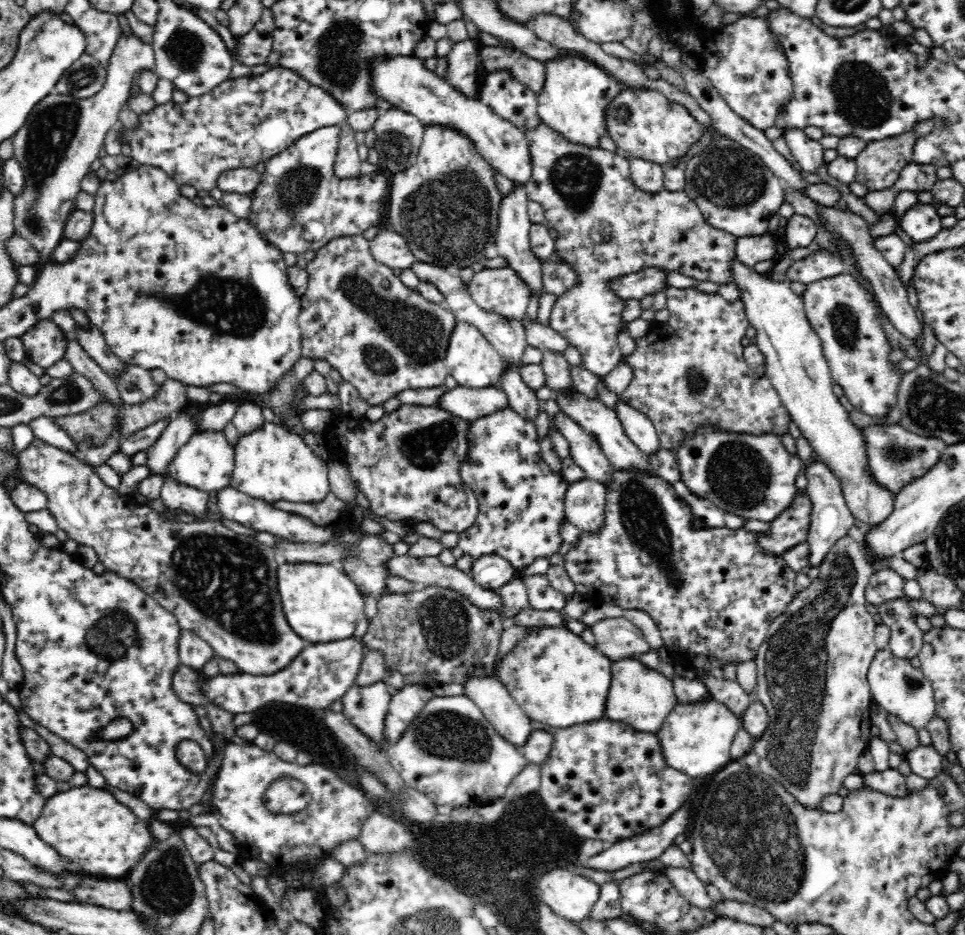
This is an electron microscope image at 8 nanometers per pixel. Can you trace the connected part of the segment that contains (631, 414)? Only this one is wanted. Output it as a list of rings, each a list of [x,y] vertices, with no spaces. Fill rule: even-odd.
[[[621,395],[617,397],[618,402],[614,410],[625,434],[642,453],[656,453],[661,448],[661,443],[654,423],[634,406],[628,405]]]

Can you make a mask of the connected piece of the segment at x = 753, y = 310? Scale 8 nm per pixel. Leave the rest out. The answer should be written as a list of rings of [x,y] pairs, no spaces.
[[[738,260],[732,263],[731,269],[735,284],[741,293],[740,300],[744,303],[746,318],[756,329],[755,344],[765,358],[764,376],[774,385],[782,405],[787,409],[787,414],[800,429],[801,436],[808,441],[812,451],[839,481],[842,495],[846,499],[846,505],[854,517],[855,524],[858,527],[865,526],[865,533],[868,532],[890,516],[894,510],[895,493],[880,485],[868,467],[868,447],[866,447],[864,430],[850,421],[850,412],[844,408],[840,398],[832,391],[835,381],[832,380],[831,370],[823,353],[822,341],[807,319],[801,295],[796,294],[785,279],[774,281]]]

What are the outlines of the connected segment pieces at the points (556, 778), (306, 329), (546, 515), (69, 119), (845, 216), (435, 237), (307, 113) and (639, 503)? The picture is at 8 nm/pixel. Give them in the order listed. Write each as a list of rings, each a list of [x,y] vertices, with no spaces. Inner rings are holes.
[[[605,718],[601,721],[556,729],[548,758],[541,765],[540,796],[556,819],[572,828],[583,839],[603,840],[607,846],[649,831],[668,820],[688,800],[696,782],[668,765],[655,733],[640,732],[634,727]]]
[[[362,235],[338,236],[324,244],[322,248],[315,251],[314,258],[307,264],[305,270],[309,274],[306,292],[300,295],[301,310],[298,317],[299,325],[302,331],[301,351],[303,357],[312,359],[322,358],[330,363],[331,368],[335,368],[344,381],[348,381],[358,391],[360,406],[365,408],[369,406],[384,405],[391,398],[401,395],[404,391],[410,389],[420,391],[421,389],[431,389],[444,384],[449,370],[445,365],[445,356],[448,349],[450,334],[454,329],[454,324],[458,321],[454,313],[445,305],[435,301],[426,300],[417,290],[406,287],[399,276],[394,275],[393,269],[384,264],[378,263],[370,254],[368,240]]]
[[[510,408],[470,422],[470,452],[460,470],[460,477],[475,492],[479,511],[476,522],[460,533],[458,546],[465,554],[474,558],[498,555],[520,571],[540,556],[551,556],[559,552],[563,539],[558,530],[560,522],[565,518],[564,496],[569,482],[548,468],[540,449],[535,424],[523,420]]]
[[[135,35],[121,36],[110,58],[104,86],[93,97],[76,99],[73,96],[52,92],[37,102],[26,118],[26,122],[13,136],[15,159],[25,172],[23,193],[14,200],[15,234],[25,238],[42,254],[39,262],[50,263],[53,250],[64,239],[64,227],[70,213],[76,210],[76,194],[81,190],[81,182],[88,174],[92,162],[103,154],[105,136],[110,128],[118,126],[118,113],[127,104],[132,78],[138,70],[155,72],[156,60],[153,45],[145,44]]]
[[[820,205],[821,216],[823,216],[823,226],[829,231],[824,231],[820,229],[817,231],[817,237],[813,240],[810,246],[801,248],[799,250],[786,250],[786,255],[790,258],[792,262],[796,262],[804,256],[810,254],[810,250],[816,250],[816,248],[827,248],[830,252],[834,254],[838,253],[838,247],[836,247],[836,241],[832,239],[832,236],[841,236],[855,254],[857,260],[857,269],[863,274],[864,278],[869,280],[871,286],[873,286],[873,291],[875,296],[877,296],[877,302],[881,306],[881,310],[885,312],[885,315],[890,319],[890,322],[894,325],[894,328],[898,329],[904,336],[916,342],[921,336],[921,324],[916,316],[916,310],[906,296],[906,287],[900,280],[896,269],[884,259],[882,253],[878,251],[875,245],[872,245],[874,239],[870,234],[870,224],[864,219],[864,217],[849,212],[842,212],[842,210],[836,210],[836,208],[822,207]]]
[[[425,125],[415,163],[389,176],[389,210],[382,226],[398,232],[406,239],[415,260],[444,268],[465,268],[496,255],[495,234],[502,194],[494,183],[493,166],[482,158],[474,143],[462,133],[442,125]]]
[[[277,66],[254,78],[247,78],[247,76],[244,76],[236,80],[225,80],[225,82],[218,84],[218,86],[214,87],[209,93],[203,94],[202,96],[190,97],[189,101],[182,104],[175,103],[172,100],[158,105],[149,113],[139,115],[139,127],[137,129],[130,131],[130,129],[124,127],[124,130],[126,140],[128,140],[128,144],[132,147],[131,157],[134,160],[137,160],[142,165],[152,165],[162,169],[179,185],[187,184],[188,186],[194,186],[198,191],[208,190],[210,192],[213,188],[218,188],[218,176],[227,170],[234,170],[237,168],[252,169],[257,164],[260,164],[260,162],[265,163],[270,157],[276,156],[278,153],[286,150],[291,144],[294,144],[294,142],[309,132],[314,132],[318,130],[318,128],[324,128],[325,126],[344,126],[347,118],[344,109],[345,108],[342,107],[330,93],[324,91],[324,89],[310,84],[308,81],[286,68]]]
[[[614,469],[611,480],[606,486],[606,506],[604,522],[596,532],[580,530],[578,543],[572,545],[570,551],[564,556],[564,567],[568,576],[575,584],[575,592],[582,594],[584,600],[592,606],[614,604],[623,609],[640,609],[647,612],[663,639],[663,646],[674,661],[692,669],[698,676],[712,674],[719,678],[723,676],[723,666],[755,660],[758,649],[767,638],[767,630],[776,616],[782,614],[786,607],[797,595],[794,587],[797,572],[792,570],[782,555],[770,555],[760,547],[760,535],[746,529],[712,528],[702,525],[693,517],[690,505],[676,493],[672,483],[658,477],[656,474],[636,471],[636,469]]]

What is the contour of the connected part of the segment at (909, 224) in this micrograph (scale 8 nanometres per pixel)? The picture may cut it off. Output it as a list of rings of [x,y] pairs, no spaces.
[[[918,204],[906,211],[900,220],[900,227],[914,243],[932,240],[943,228],[940,211],[930,204]]]

